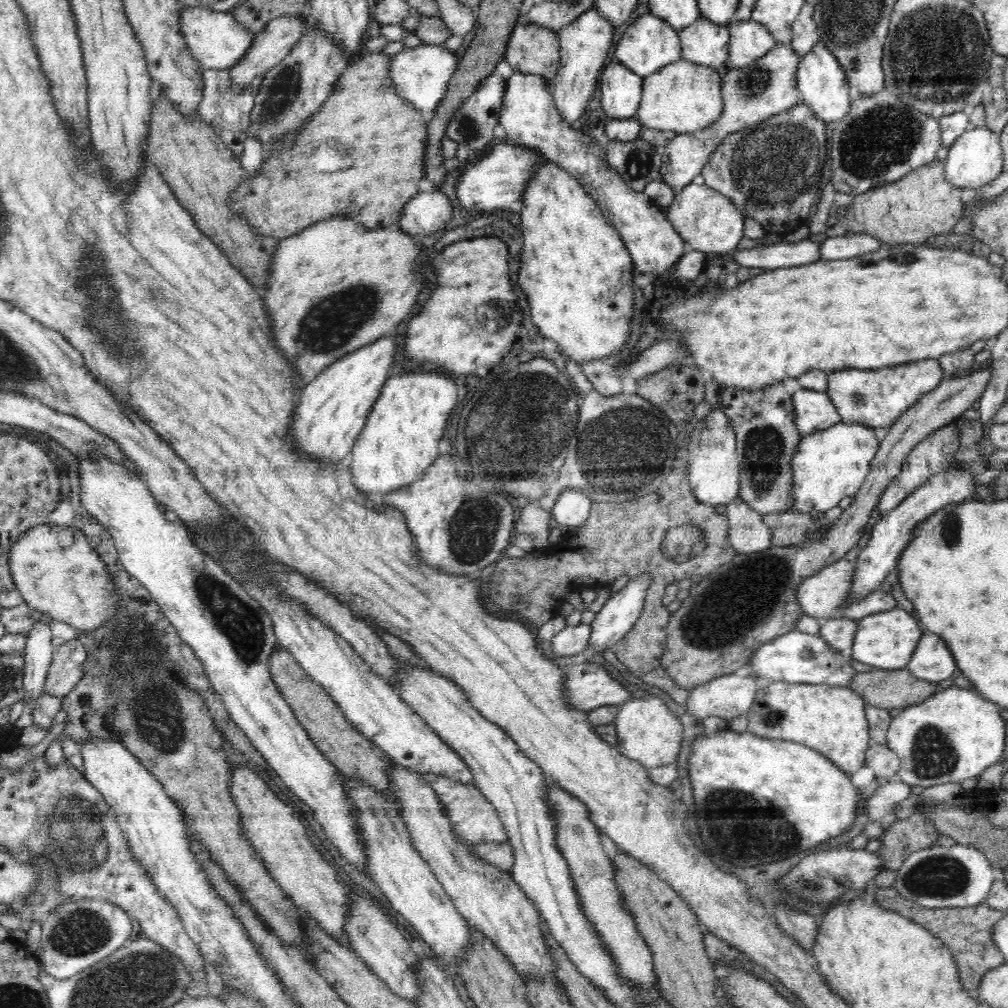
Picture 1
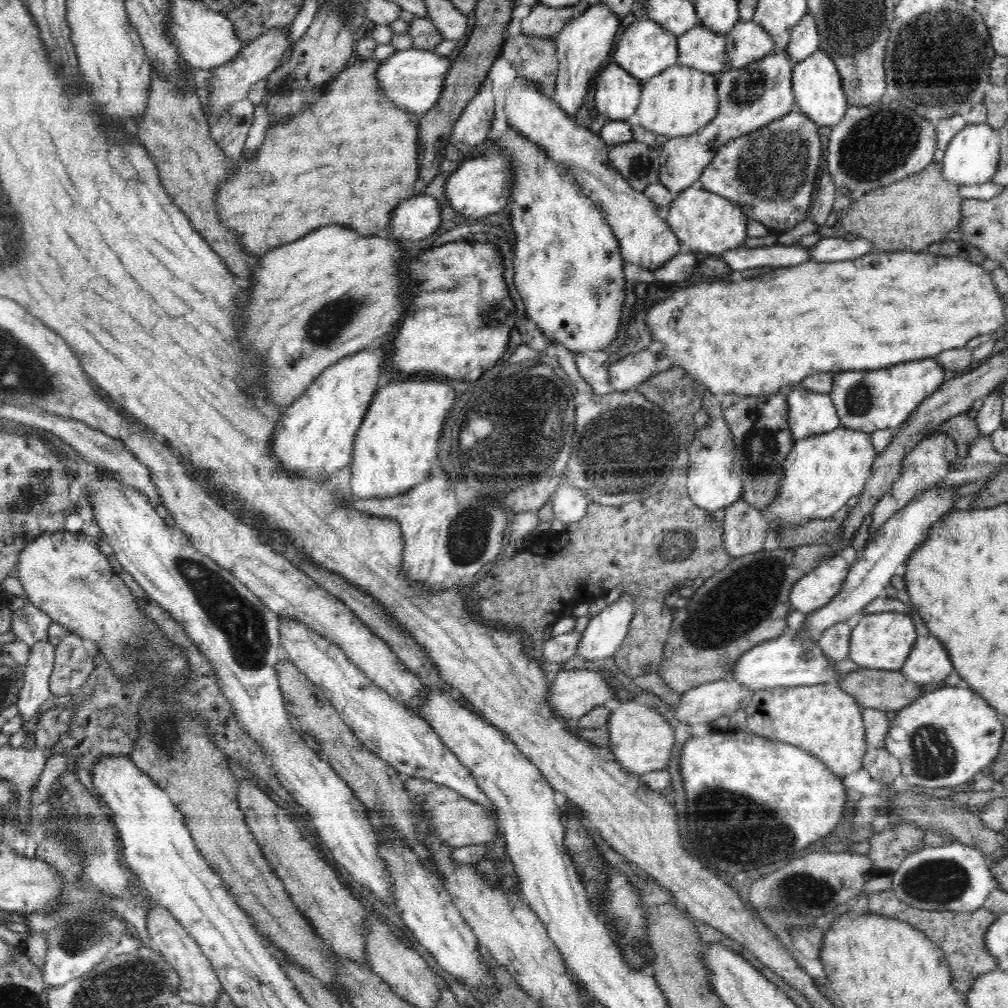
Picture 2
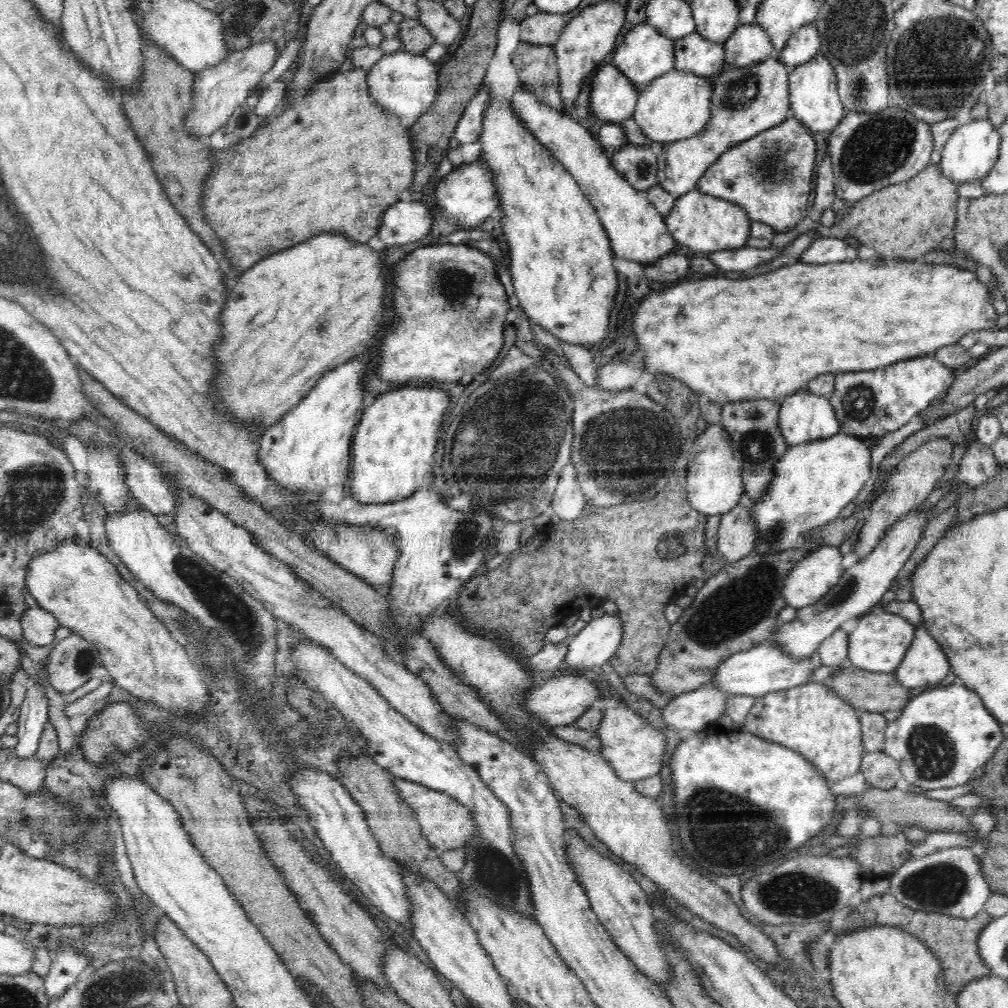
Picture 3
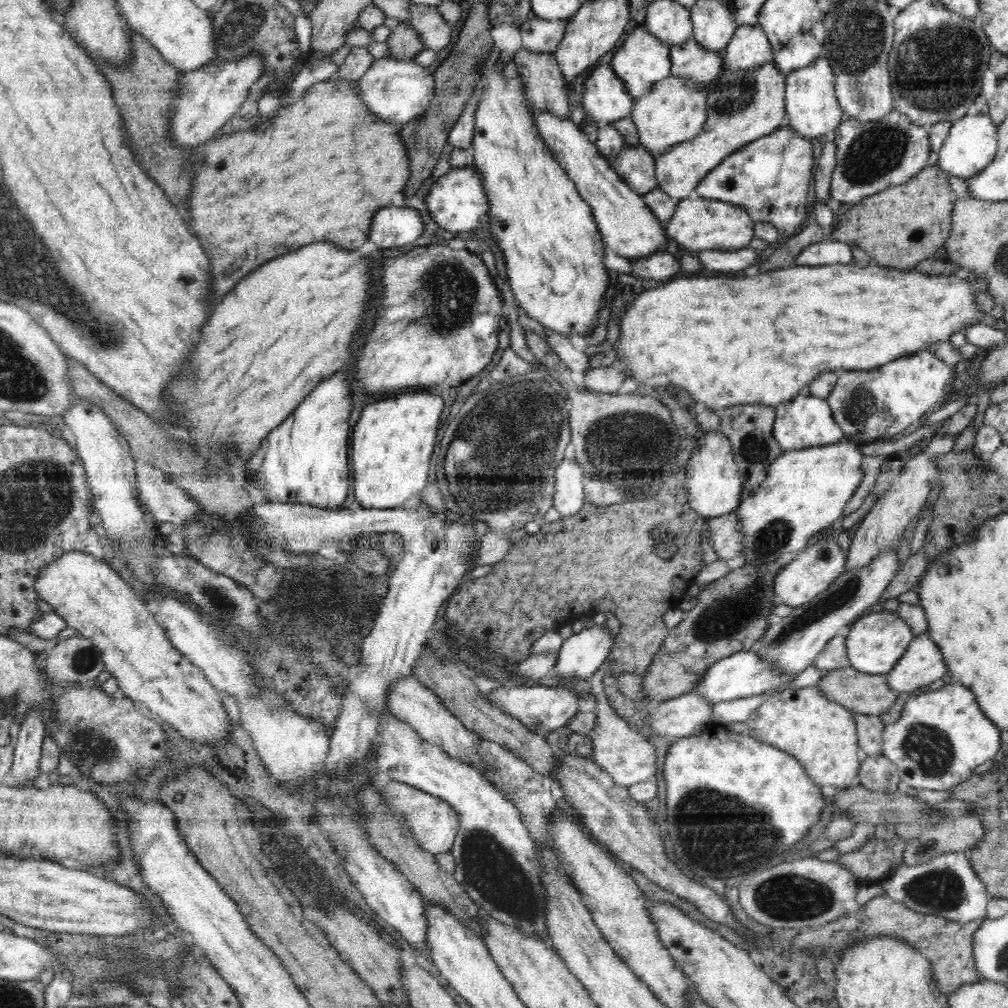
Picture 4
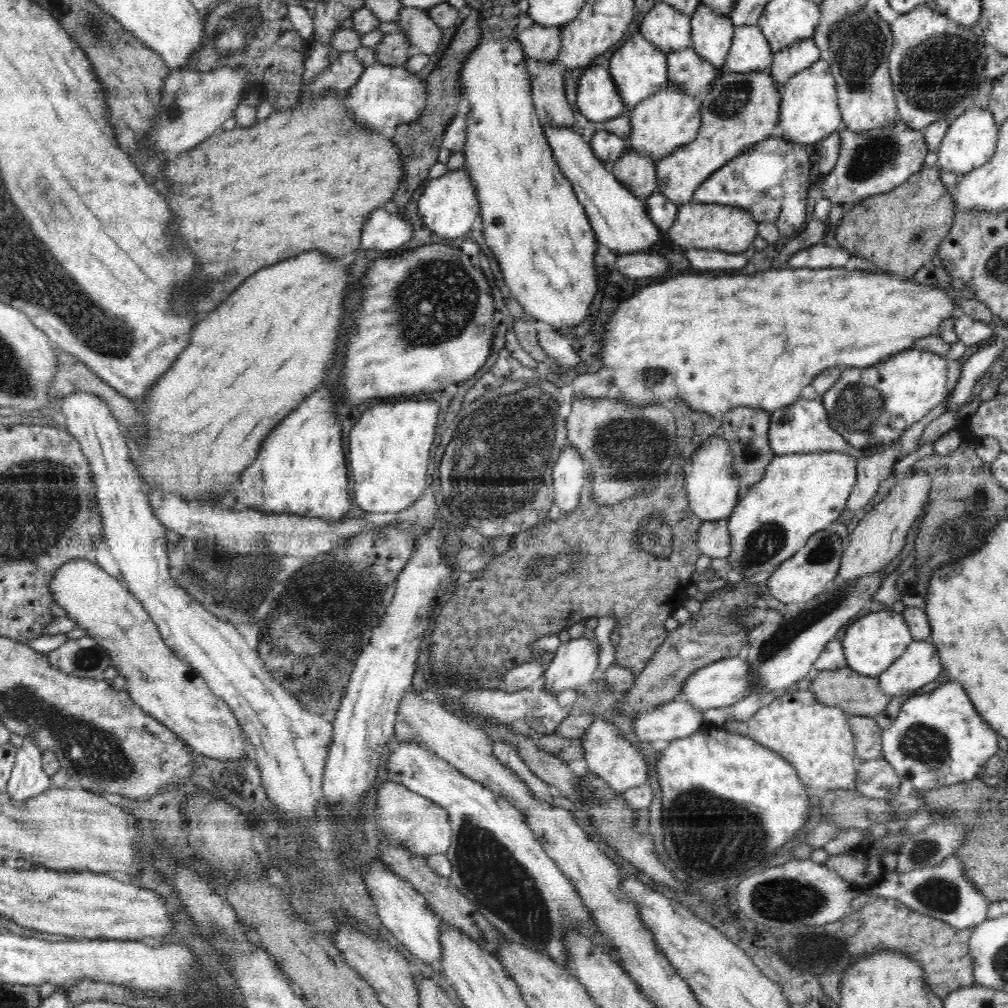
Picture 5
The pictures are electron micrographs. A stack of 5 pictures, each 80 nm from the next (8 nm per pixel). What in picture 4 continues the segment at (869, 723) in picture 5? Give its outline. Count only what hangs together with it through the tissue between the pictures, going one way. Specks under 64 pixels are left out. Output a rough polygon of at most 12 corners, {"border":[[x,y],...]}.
{"border":[[855,714],[858,747],[882,753],[885,725],[878,715]]}

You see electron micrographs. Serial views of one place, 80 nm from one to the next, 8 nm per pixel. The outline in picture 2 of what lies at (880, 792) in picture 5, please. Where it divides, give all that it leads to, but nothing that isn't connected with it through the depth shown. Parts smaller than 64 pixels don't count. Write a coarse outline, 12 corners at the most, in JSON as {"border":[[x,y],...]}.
{"border":[[867,748],[862,767],[892,785],[901,764],[885,748]]}

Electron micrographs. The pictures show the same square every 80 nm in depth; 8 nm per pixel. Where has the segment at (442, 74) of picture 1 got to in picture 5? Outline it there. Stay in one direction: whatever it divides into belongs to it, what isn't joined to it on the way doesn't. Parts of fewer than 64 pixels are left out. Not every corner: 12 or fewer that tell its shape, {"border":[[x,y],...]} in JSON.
{"border":[[375,62],[344,101],[358,126],[391,139],[416,122],[427,84]]}

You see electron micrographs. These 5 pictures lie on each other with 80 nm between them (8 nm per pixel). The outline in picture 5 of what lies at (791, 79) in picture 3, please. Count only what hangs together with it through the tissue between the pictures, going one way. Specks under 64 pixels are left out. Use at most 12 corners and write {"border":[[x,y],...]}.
{"border":[[818,59],[780,91],[779,124],[792,144],[842,125],[831,66]]}

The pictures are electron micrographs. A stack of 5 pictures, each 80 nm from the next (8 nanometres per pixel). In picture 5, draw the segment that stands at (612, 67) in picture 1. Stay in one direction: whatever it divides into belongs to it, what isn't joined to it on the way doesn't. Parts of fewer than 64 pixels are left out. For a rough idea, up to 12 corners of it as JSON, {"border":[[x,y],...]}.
{"border":[[609,67],[578,79],[578,110],[592,123],[628,114]]}

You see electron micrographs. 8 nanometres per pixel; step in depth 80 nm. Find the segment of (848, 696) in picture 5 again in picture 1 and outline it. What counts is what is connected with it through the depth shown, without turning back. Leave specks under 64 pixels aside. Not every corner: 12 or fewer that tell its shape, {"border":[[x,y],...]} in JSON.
{"border":[[904,667],[856,673],[847,688],[867,705],[890,710],[920,704],[938,684]]}

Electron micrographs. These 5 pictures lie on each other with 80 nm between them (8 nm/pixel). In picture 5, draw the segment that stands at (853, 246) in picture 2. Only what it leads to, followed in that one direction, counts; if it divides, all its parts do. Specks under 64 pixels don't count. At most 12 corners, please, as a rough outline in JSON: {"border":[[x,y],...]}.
{"border":[[823,242],[798,251],[792,268],[834,268],[850,258],[839,246]]}

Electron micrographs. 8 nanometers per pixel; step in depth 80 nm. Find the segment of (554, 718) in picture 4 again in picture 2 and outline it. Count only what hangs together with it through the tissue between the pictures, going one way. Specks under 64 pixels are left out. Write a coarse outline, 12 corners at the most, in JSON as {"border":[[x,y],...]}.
{"border":[[560,670],[550,709],[576,726],[584,714],[619,700],[598,671]]}

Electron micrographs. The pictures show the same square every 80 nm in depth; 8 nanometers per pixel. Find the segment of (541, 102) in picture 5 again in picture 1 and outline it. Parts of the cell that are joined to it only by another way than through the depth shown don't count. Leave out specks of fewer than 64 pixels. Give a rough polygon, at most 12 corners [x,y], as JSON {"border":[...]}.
{"border":[[518,23],[503,61],[515,72],[557,76],[558,33]]}

